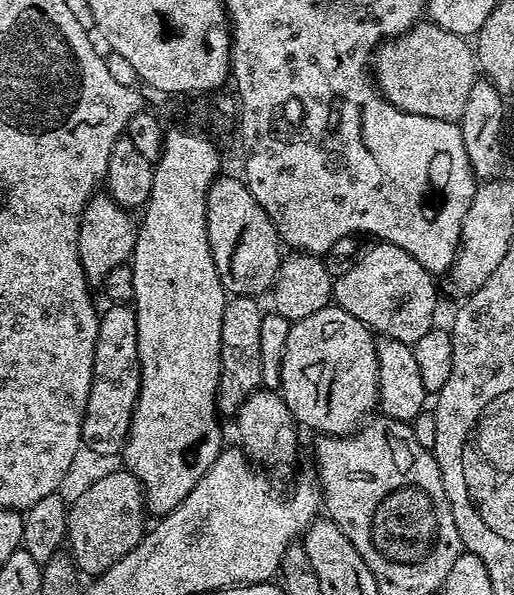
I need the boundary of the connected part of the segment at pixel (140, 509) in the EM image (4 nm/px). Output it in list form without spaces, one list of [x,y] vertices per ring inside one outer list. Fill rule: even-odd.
[[[123,467],[113,473],[104,473],[97,481],[92,481],[71,502],[68,511],[67,548],[81,574],[89,578],[106,572],[122,555],[134,551],[146,532],[146,506],[144,489],[134,474]]]

